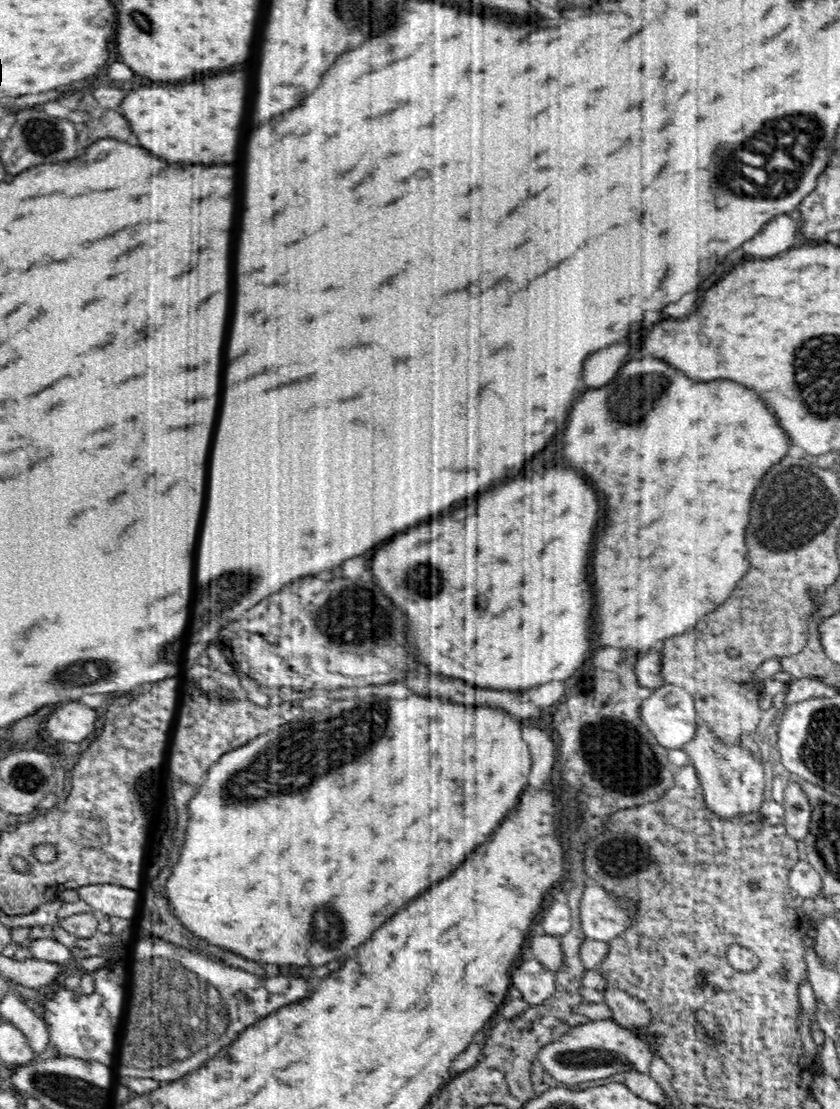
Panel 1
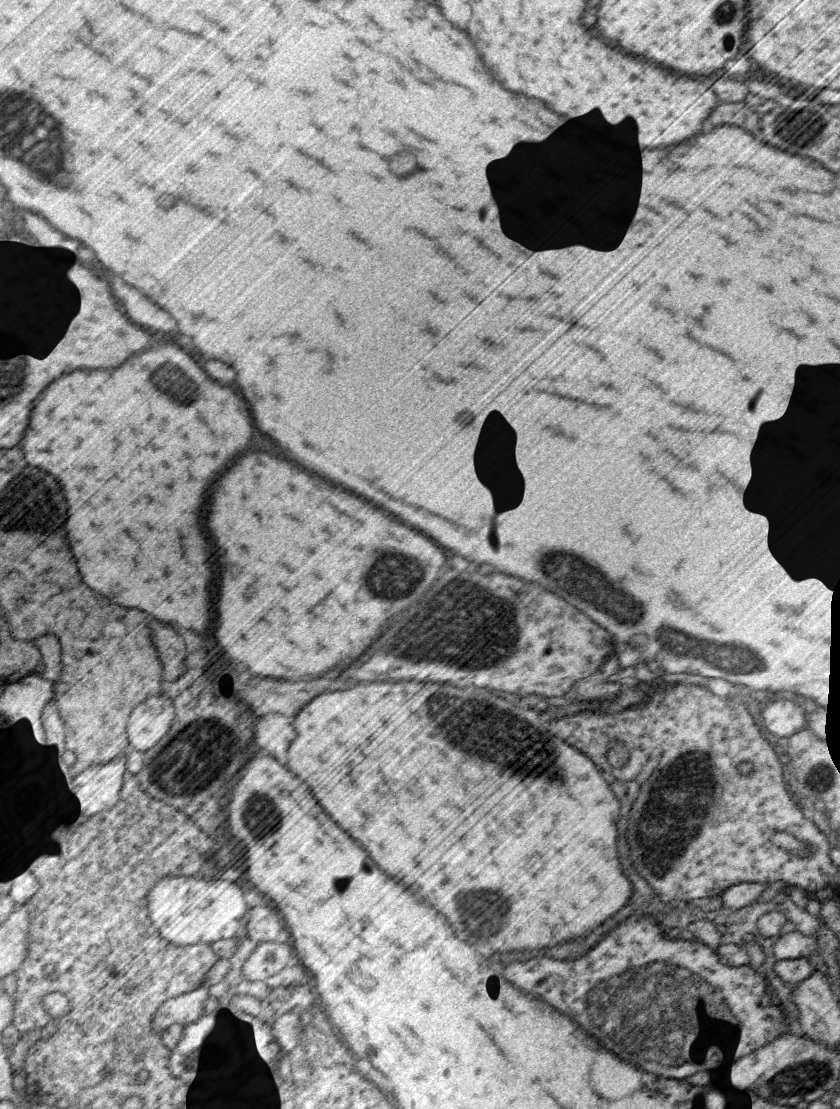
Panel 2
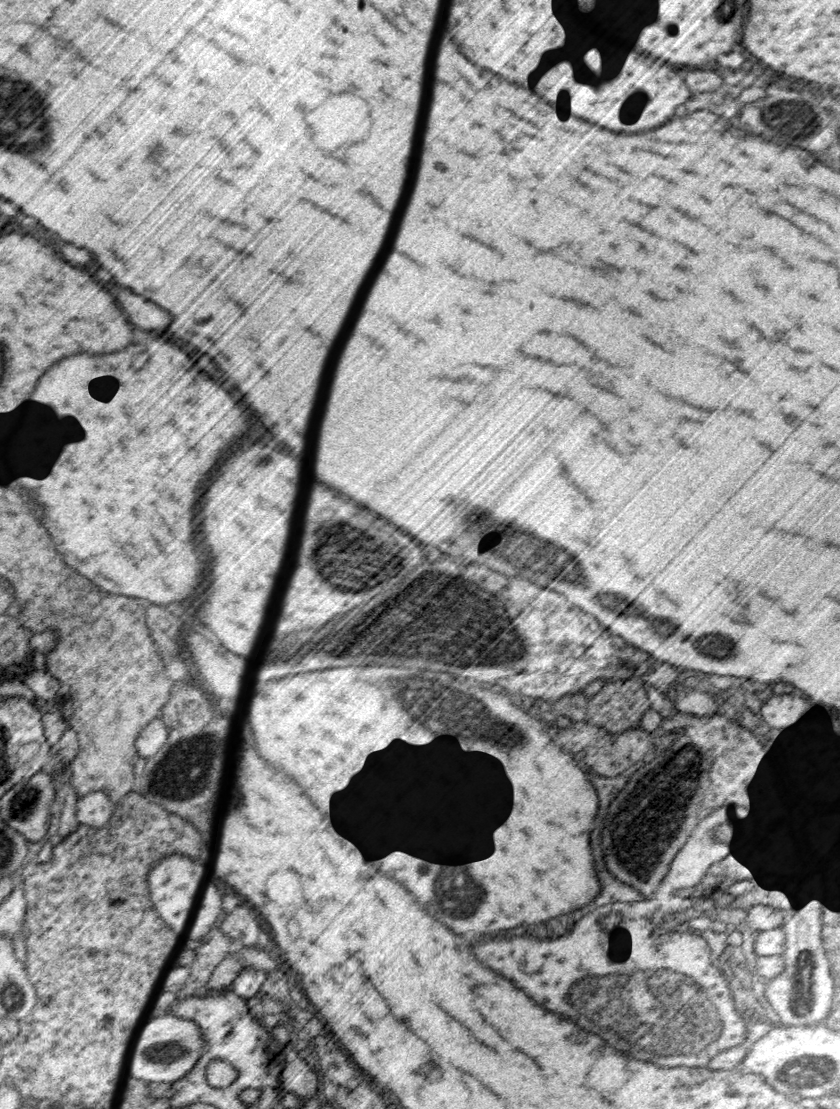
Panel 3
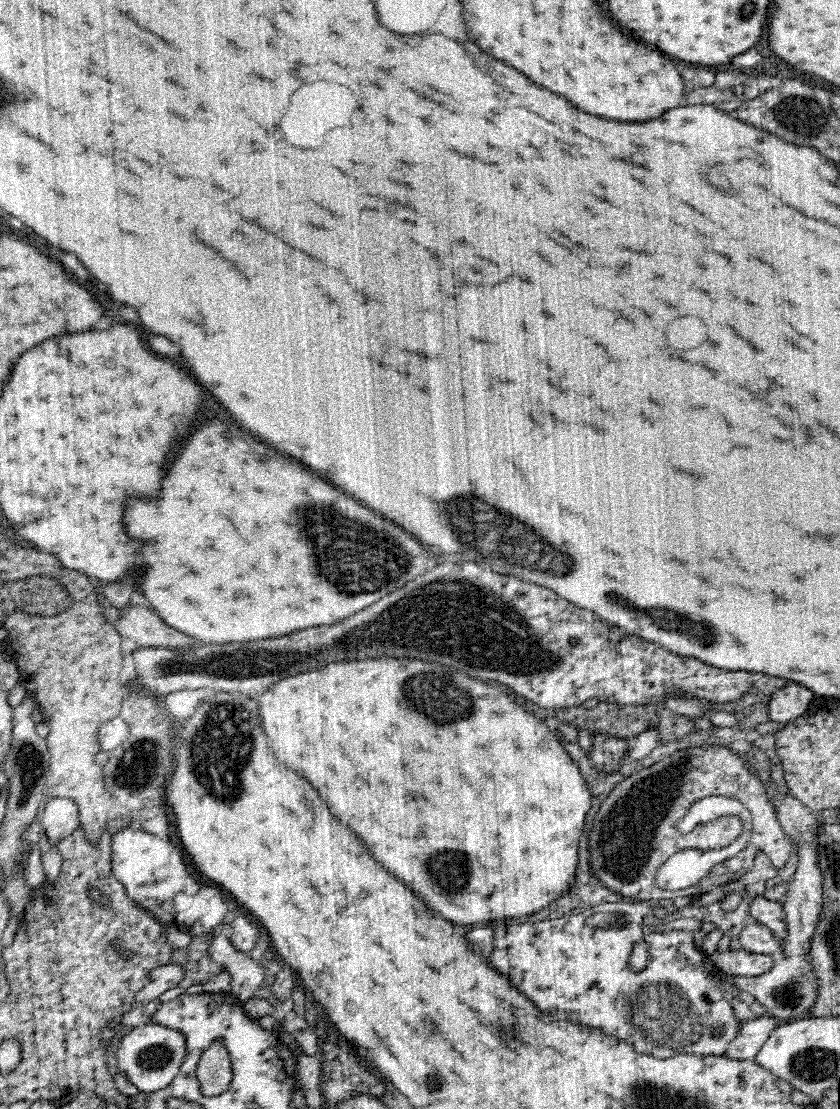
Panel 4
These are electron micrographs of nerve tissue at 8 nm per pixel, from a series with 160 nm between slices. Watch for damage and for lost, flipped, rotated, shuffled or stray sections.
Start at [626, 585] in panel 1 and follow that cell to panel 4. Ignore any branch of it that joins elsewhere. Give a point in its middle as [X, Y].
[83, 424]

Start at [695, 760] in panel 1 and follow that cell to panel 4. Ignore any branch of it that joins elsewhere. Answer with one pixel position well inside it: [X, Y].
[60, 819]

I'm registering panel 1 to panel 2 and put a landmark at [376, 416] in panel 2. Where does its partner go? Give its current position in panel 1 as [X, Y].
[455, 415]

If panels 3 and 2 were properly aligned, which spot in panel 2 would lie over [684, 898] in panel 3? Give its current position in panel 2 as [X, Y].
[688, 899]

